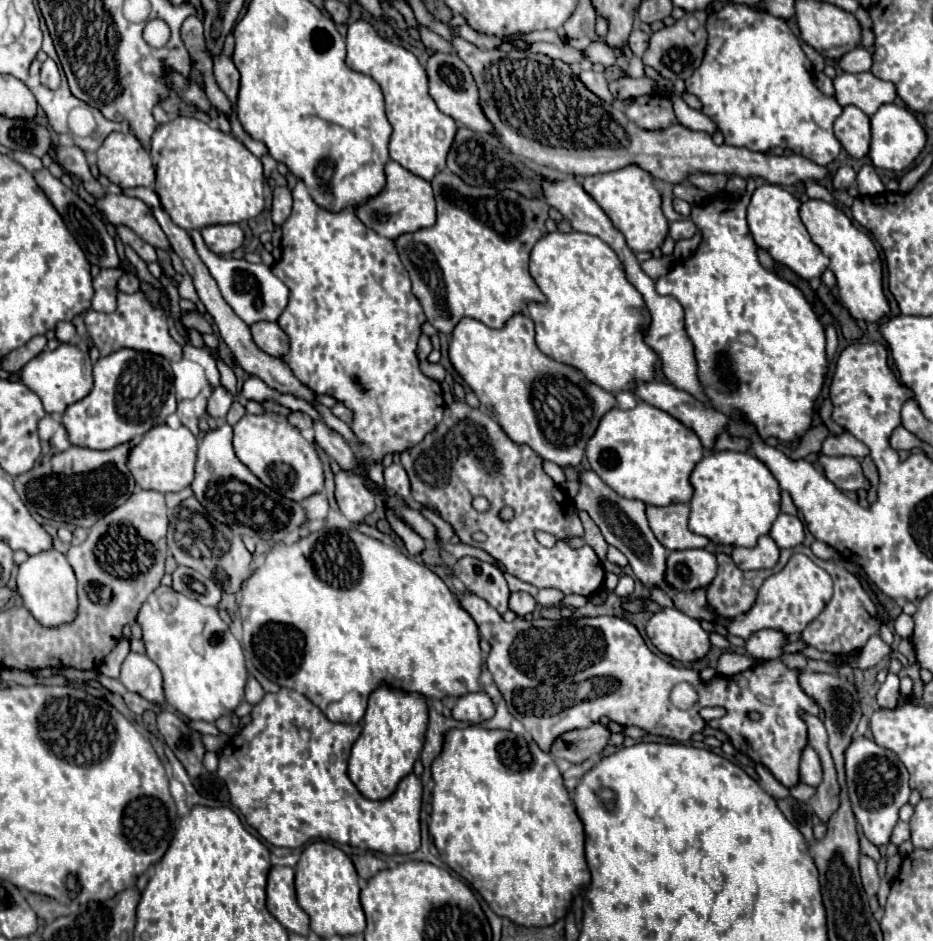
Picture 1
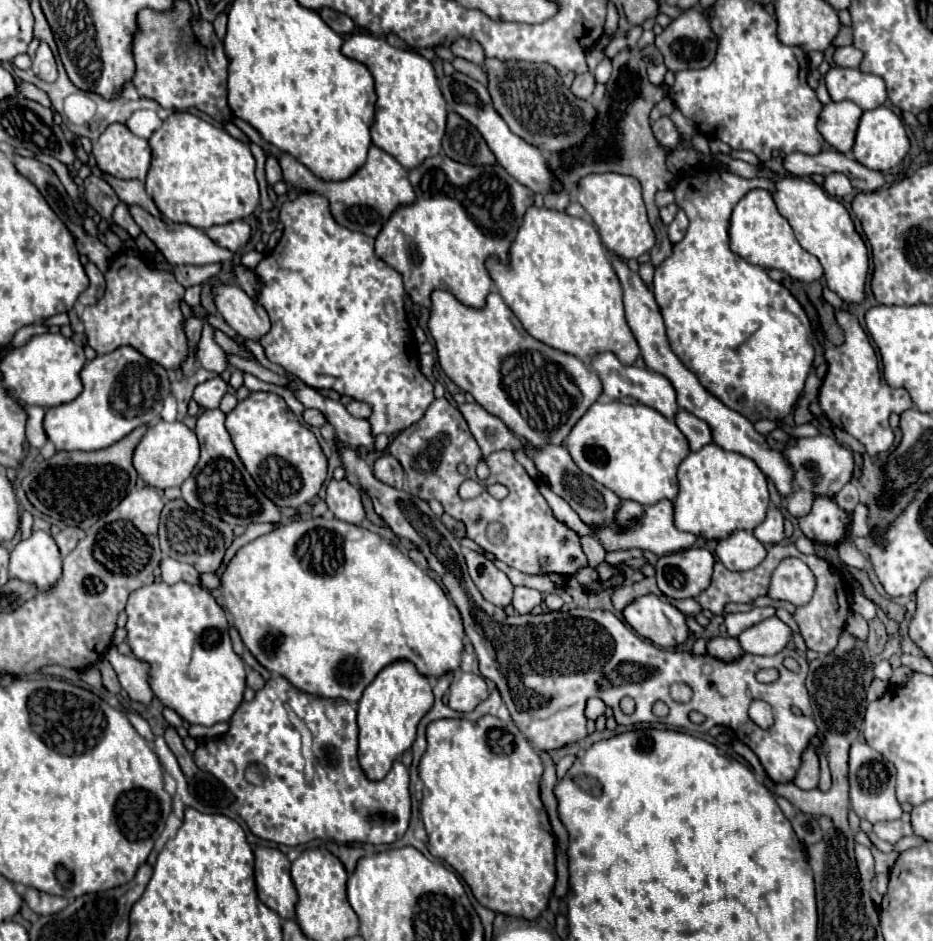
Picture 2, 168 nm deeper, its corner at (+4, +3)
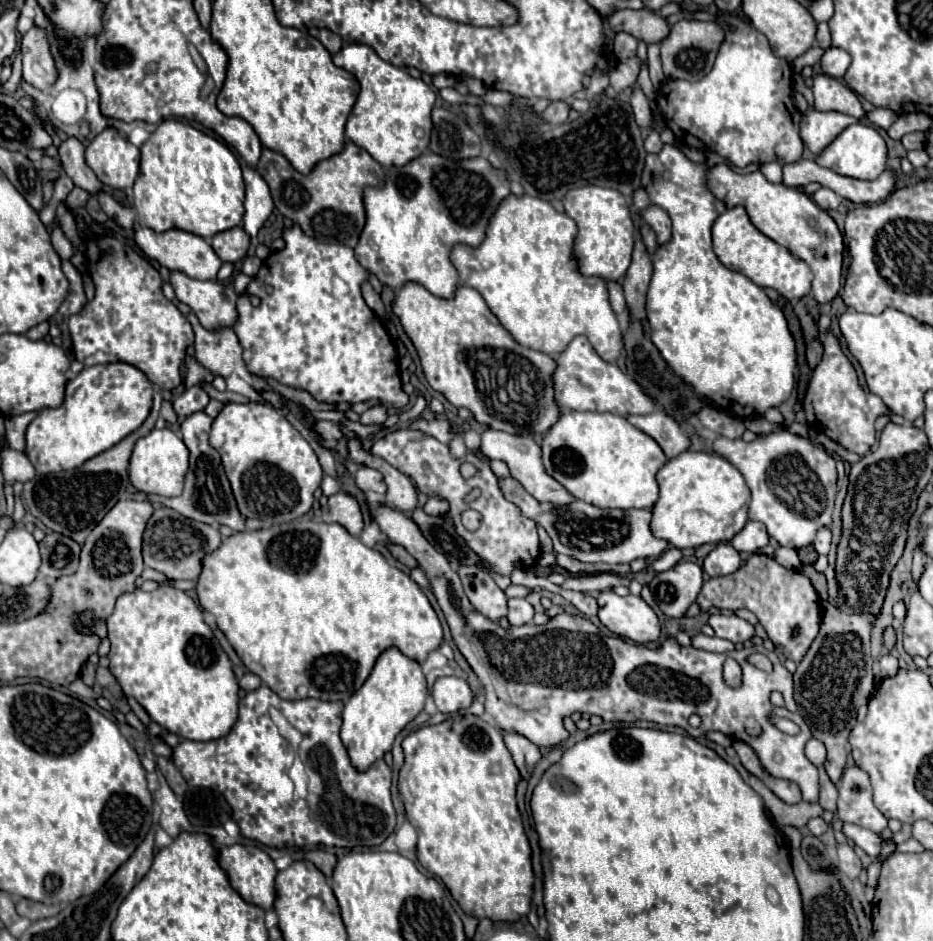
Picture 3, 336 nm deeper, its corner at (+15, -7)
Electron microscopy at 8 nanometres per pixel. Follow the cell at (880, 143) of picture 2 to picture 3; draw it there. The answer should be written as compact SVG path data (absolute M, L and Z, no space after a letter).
M855 123L855 125L849 125L841 135L837 135L837 139L833 143L829 143L815 157L815 163L821 167L827 167L839 175L845 175L845 177L877 179L887 167L887 147L877 129L873 129L865 123Z

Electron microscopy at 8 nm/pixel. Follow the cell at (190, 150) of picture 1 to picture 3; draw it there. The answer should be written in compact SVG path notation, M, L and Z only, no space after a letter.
M163 121L141 147L141 167L135 181L135 211L139 223L157 233L183 229L203 239L233 229L243 219L245 183L233 151L219 139L181 121Z

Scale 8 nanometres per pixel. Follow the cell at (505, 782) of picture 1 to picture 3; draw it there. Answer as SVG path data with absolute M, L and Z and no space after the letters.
M451 715L443 723L425 725L421 729L409 733L403 739L403 755L405 755L405 765L399 771L397 789L399 789L399 797L401 797L403 805L405 805L407 821L419 833L419 843L417 843L417 859L419 859L419 863L427 871L431 871L437 877L441 877L441 881L451 891L453 899L459 903L459 907L467 915L489 917L493 921L517 921L521 915L527 915L529 913L529 905L531 905L531 895L533 895L533 867L531 867L531 847L529 847L529 841L525 837L525 831L523 831L523 825L521 825L521 817L519 817L519 811L517 811L517 801L515 801L515 787L517 787L521 775L519 775L519 769L515 767L515 763L511 759L511 753L507 751L507 747L503 743L501 731L497 727L485 723L477 715Z

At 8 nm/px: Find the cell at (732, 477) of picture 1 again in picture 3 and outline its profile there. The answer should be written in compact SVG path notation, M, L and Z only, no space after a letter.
M683 451L659 469L657 483L659 499L651 511L651 531L677 549L727 541L747 523L749 487L737 467L719 455Z

